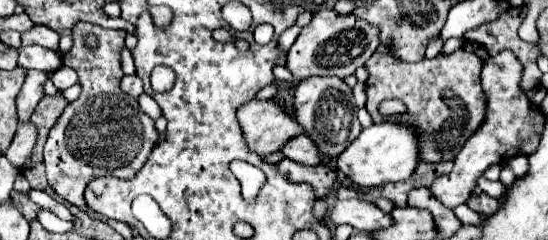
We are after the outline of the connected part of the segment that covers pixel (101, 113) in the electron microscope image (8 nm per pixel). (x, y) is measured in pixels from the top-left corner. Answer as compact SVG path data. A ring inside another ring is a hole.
M78 22L72 30L72 38L74 48L64 54L64 64L78 72L82 94L78 100L66 106L48 134L48 142L44 146L44 164L52 190L60 198L96 218L96 212L84 202L84 190L88 182L100 176L132 180L148 160L148 154L154 150L160 134L154 126L154 120L138 110L136 98L124 96L120 90L120 78L124 76L120 52L124 50L126 30L106 30L96 24ZM88 34L96 38L98 46L90 48L86 44Z

